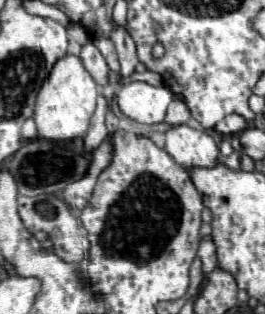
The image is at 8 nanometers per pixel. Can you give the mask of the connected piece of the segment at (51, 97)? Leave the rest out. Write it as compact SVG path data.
M68 54L62 60L56 60L54 68L50 70L50 76L44 80L38 92L38 100L34 108L38 136L46 140L70 140L70 138L84 136L88 130L90 116L94 114L98 94L100 94L100 86L86 72L78 56Z

